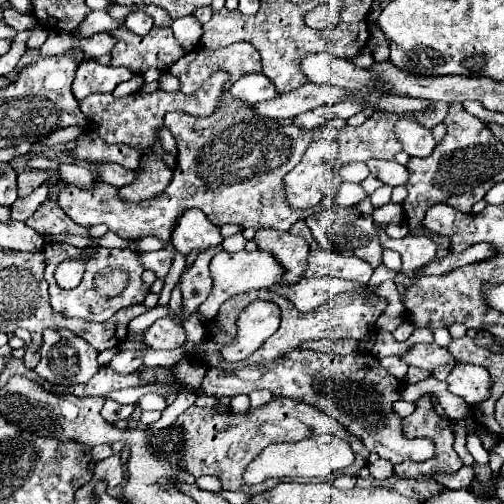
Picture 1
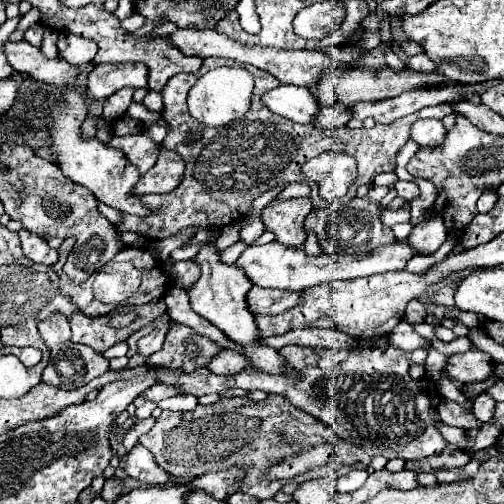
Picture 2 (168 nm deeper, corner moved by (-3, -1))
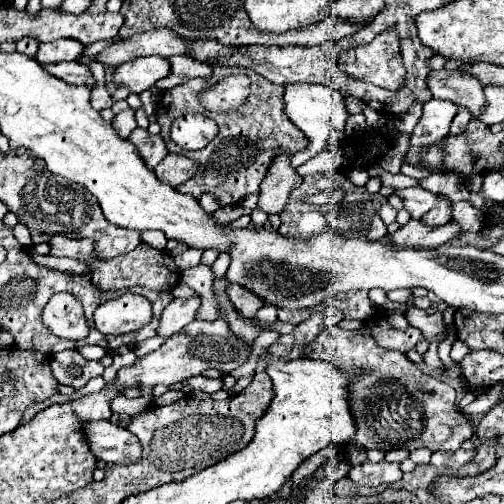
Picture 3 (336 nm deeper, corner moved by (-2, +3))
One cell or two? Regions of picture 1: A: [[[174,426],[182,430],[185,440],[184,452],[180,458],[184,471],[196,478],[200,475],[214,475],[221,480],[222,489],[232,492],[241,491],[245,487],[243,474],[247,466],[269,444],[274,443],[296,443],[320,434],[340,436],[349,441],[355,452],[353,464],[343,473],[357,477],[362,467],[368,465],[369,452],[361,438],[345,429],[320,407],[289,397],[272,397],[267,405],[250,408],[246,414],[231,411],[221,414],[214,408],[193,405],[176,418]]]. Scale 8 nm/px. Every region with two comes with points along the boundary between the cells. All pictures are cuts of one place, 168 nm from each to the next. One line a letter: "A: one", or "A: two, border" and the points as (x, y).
A: one

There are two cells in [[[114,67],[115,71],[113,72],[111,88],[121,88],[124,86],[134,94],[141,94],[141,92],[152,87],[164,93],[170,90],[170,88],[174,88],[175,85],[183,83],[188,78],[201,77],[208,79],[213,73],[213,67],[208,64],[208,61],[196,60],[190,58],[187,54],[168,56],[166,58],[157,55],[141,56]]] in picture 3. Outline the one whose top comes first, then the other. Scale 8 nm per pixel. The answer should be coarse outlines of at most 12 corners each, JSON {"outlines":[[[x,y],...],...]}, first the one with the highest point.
{"outlines":[[[187,54],[168,56],[170,75],[154,86],[162,93],[188,78],[208,79],[208,61]],[[141,56],[114,67],[111,88],[134,94],[170,75],[168,60]]]}

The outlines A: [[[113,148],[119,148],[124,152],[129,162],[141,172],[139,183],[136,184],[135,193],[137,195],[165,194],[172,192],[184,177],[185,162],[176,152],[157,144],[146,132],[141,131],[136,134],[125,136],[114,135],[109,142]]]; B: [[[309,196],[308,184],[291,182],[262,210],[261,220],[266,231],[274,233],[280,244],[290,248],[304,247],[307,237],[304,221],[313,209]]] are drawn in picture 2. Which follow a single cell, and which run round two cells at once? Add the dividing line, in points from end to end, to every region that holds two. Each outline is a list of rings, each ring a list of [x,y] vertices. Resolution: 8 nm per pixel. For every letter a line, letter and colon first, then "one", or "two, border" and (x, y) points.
A: two, border (163, 147), (159, 151), (158, 159), (155, 163), (141, 175)
B: two, border (308, 197), (297, 196), (277, 199)

